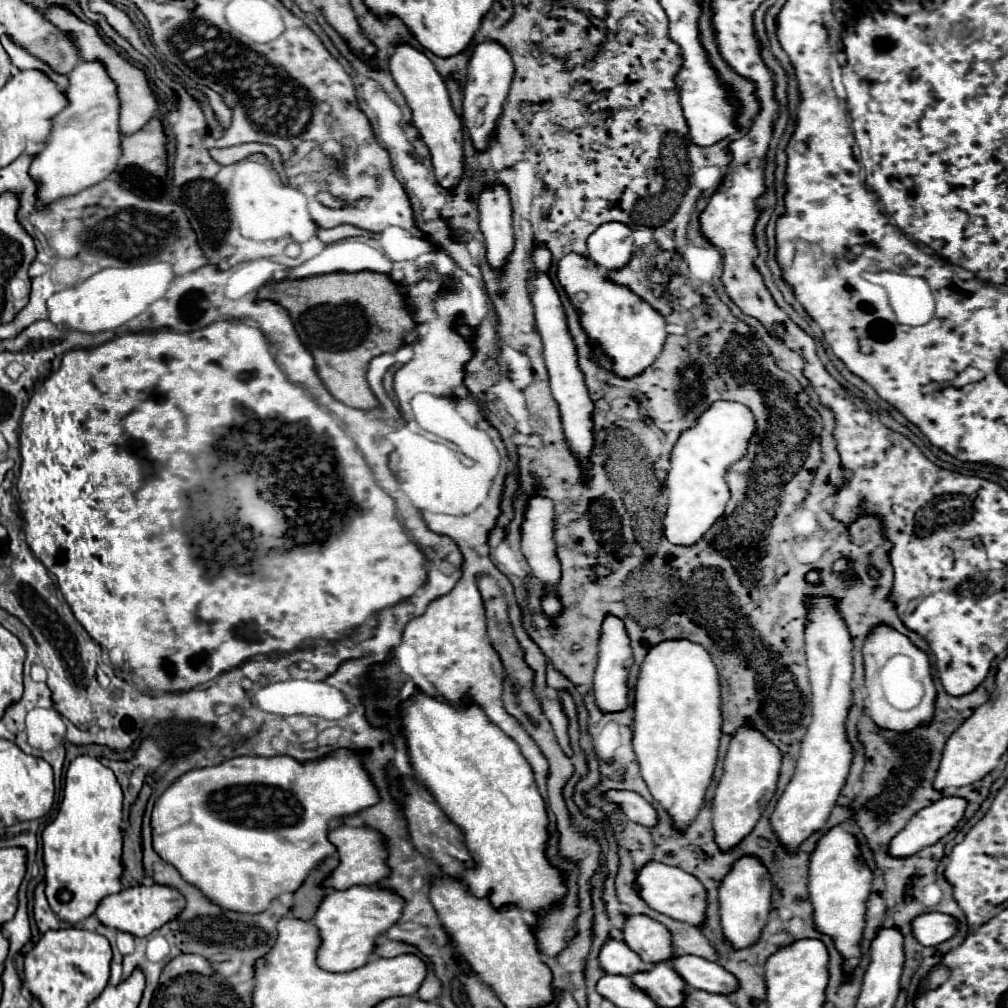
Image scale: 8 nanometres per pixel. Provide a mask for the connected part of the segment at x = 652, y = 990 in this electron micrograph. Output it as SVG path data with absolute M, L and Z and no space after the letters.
M650 963L646 971L630 975L630 981L642 989L660 1007L682 1007L682 991L686 985L678 979L678 973L670 963Z

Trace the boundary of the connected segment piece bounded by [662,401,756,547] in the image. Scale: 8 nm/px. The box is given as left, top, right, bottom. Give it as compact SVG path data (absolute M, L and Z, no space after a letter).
M714 401L694 427L678 435L670 453L670 469L666 477L668 509L664 513L664 537L674 545L694 545L712 523L724 513L730 491L726 485L726 469L736 463L748 447L748 439L754 435L756 423L750 409L742 403Z

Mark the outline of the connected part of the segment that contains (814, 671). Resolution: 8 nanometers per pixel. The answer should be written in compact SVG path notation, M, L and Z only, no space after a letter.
M830 597L810 599L810 603L812 611L808 613L810 623L806 627L806 657L810 669L814 715L802 739L796 771L770 815L778 843L782 843L788 853L798 853L800 845L826 825L852 763L852 747L844 733L844 723L852 703L852 641L842 615L836 611Z

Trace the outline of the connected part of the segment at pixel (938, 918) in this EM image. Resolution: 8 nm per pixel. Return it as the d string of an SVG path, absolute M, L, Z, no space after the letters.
M922 913L916 919L912 919L912 933L916 941L924 947L936 947L944 941L948 941L956 933L958 921L952 915L944 913Z

